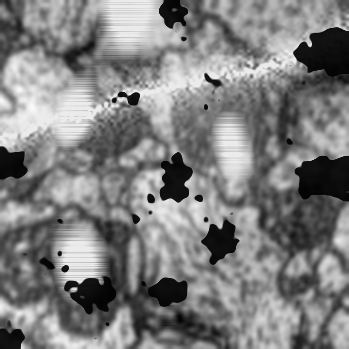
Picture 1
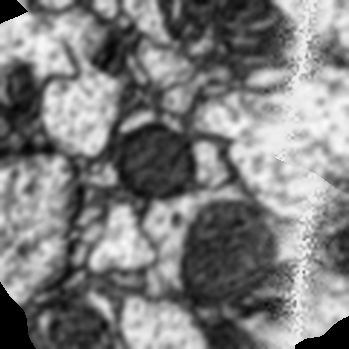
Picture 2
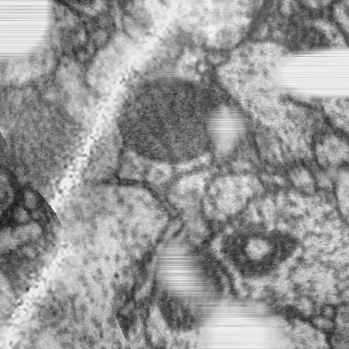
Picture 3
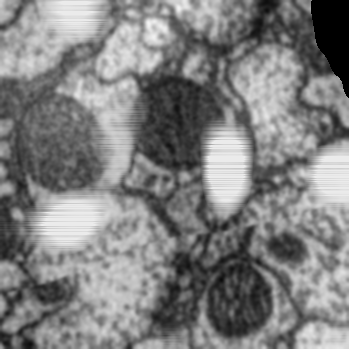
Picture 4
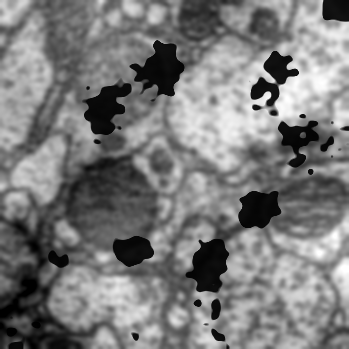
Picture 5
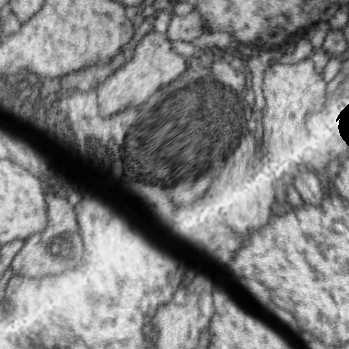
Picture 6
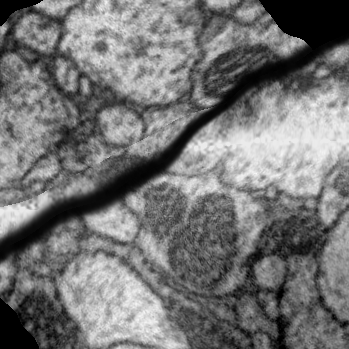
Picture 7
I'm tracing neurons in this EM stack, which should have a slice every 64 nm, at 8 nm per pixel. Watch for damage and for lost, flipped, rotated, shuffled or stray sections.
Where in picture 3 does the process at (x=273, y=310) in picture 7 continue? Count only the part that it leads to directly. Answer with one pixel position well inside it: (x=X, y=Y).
(x=20, y=216)

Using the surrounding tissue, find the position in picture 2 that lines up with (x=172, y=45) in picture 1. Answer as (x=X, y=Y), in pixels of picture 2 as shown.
(x=140, y=244)

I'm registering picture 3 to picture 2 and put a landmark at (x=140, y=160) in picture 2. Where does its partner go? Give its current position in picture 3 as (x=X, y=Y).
(x=181, y=108)

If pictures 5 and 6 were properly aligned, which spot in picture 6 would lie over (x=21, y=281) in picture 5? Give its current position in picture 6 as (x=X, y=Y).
(x=282, y=34)

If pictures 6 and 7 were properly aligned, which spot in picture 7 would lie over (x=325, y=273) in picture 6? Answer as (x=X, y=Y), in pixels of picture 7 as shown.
(x=133, y=39)

